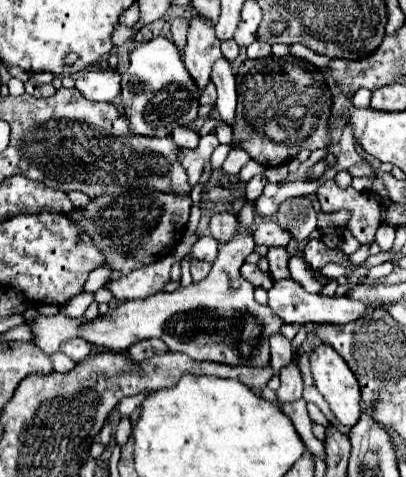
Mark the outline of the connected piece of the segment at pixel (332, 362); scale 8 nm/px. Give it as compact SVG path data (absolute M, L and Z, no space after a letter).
M320 344L312 354L310 354L310 364L312 364L312 378L318 388L318 392L324 396L324 400L330 404L330 410L336 414L336 418L344 426L354 426L360 418L360 386L348 364L336 354L336 350L328 344Z

